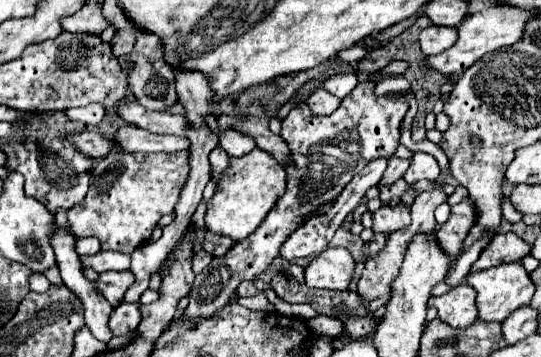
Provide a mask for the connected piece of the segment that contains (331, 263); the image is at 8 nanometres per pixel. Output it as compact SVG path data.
M327 247L305 267L305 285L313 289L345 291L353 269L355 261L345 247Z

